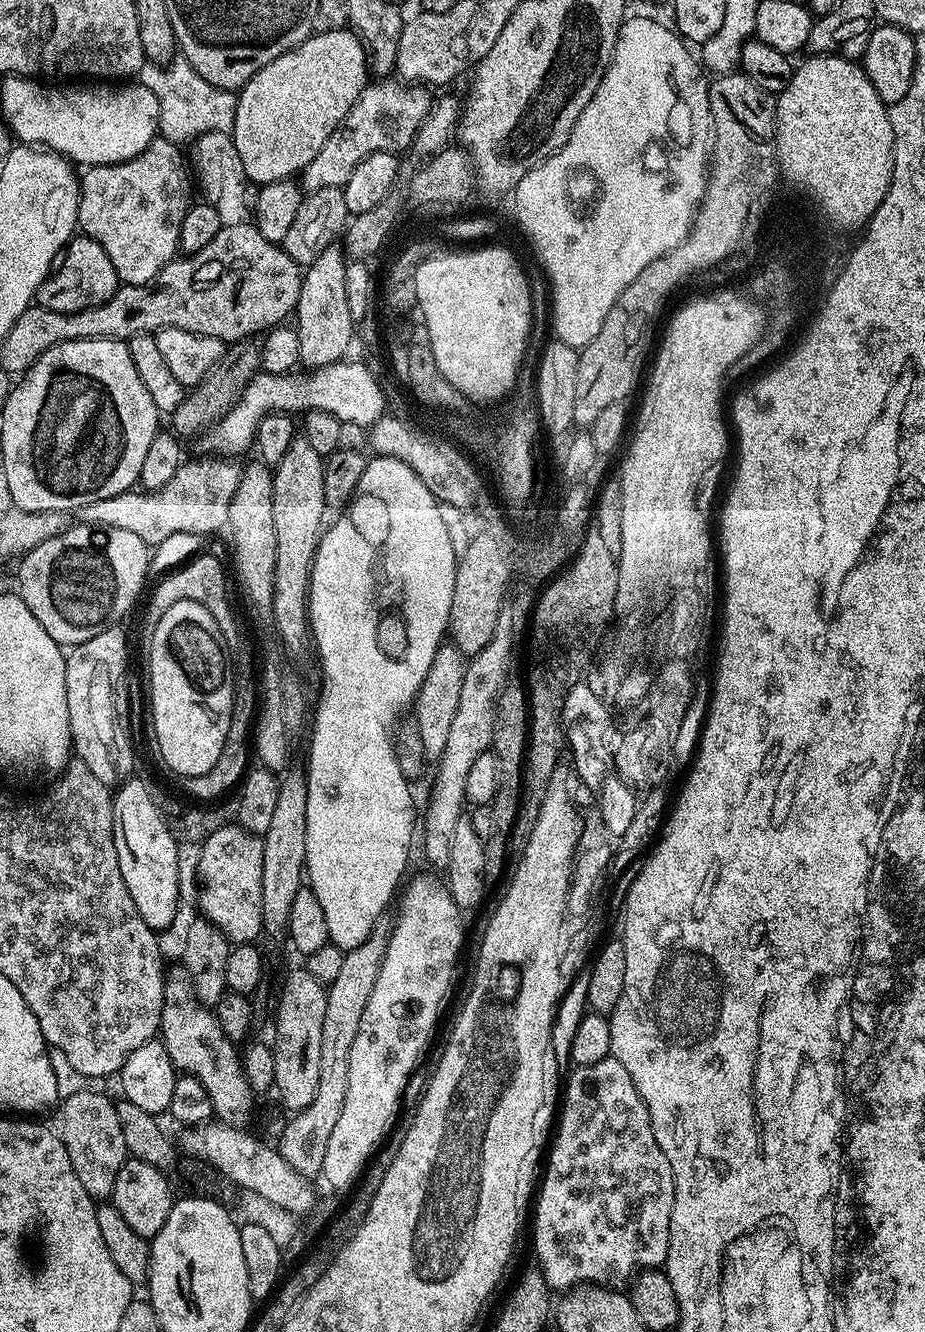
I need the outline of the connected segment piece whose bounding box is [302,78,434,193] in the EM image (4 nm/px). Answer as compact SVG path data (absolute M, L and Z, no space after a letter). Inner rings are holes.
M396 78L369 83L334 134L326 138L326 146L314 154L314 162L304 167L303 191L310 193L323 188L343 188L346 178L354 174L354 166L358 166L362 158L370 158L370 154L375 152L400 154L403 148L411 149L419 127L433 106L434 96L428 92L431 91L427 87L405 86Z

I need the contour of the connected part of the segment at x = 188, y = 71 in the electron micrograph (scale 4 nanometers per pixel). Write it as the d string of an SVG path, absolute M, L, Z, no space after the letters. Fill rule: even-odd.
M182 58L173 59L171 62L162 65L145 62L140 67L138 73L138 82L158 98L158 110L160 111L159 135L164 138L181 138L185 136L186 141L192 142L197 136L204 135L207 132L228 132L234 122L236 113L236 92L227 92L202 78L198 70L194 70Z

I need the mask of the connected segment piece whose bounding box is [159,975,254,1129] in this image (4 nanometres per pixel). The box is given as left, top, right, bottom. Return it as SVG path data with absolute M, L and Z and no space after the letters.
M183 975L165 979L164 1005L160 1019L159 1035L170 1054L172 1064L185 1076L198 1078L210 1094L212 1115L221 1124L231 1124L234 1128L243 1129L252 1120L252 1087L244 1077L244 1066L237 1045L222 1034L215 1011L201 1004L194 994L192 984Z

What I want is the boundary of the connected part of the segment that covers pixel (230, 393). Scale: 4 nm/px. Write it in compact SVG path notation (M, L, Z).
M237 341L225 353L225 357L205 377L205 381L197 385L170 414L171 429L182 438L192 434L199 435L219 421L229 408L239 399L245 385L257 375L260 368L260 349L254 342Z

